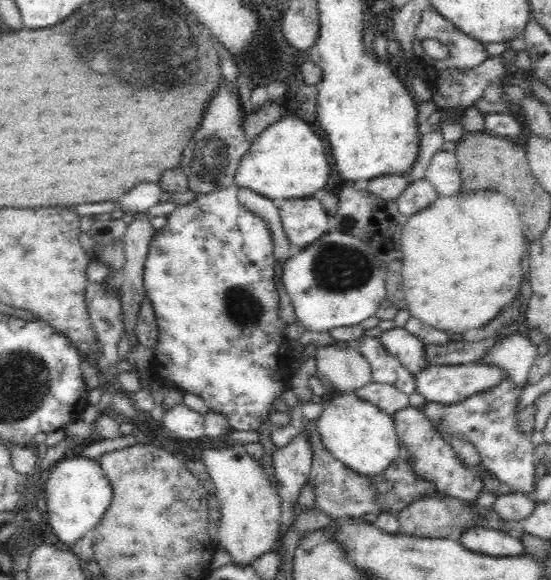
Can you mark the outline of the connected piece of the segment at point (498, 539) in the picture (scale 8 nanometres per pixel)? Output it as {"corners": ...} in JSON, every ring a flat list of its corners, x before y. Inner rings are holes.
{"corners":[[471,526,467,530,463,529,457,539,464,548,478,554,493,557,519,557,525,553,518,535,499,528]]}

